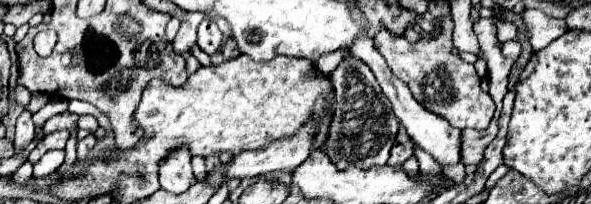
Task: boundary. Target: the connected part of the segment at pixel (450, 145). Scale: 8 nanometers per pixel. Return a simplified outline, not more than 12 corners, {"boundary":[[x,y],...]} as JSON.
{"boundary":[[368,37],[352,51],[370,65],[408,137],[440,165],[460,161],[460,129],[426,111]]}

